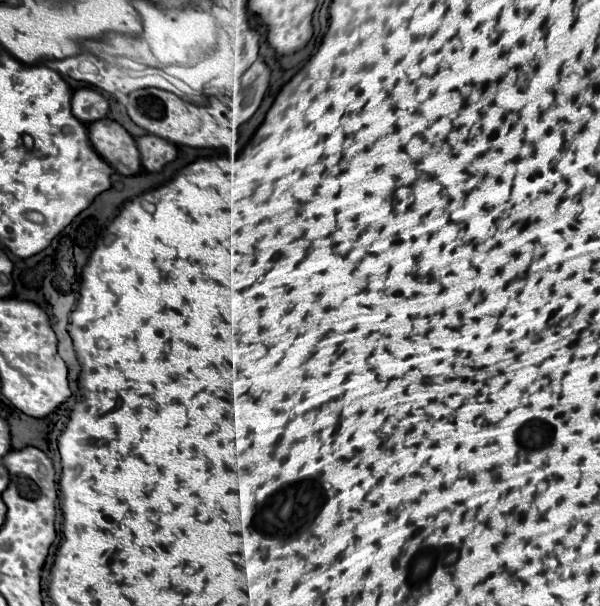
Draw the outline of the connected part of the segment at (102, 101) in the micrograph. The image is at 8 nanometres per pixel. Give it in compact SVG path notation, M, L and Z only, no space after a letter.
M78 88L72 96L72 114L80 122L96 122L108 114L108 100L92 88Z

